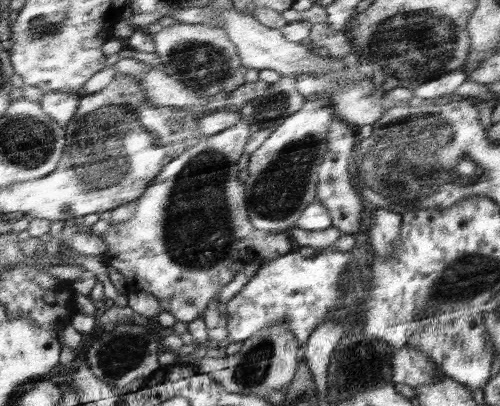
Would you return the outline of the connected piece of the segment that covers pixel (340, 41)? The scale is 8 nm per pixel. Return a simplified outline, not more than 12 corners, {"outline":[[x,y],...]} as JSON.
{"outline":[[311,24],[310,49],[342,59],[354,51],[347,31]]}

